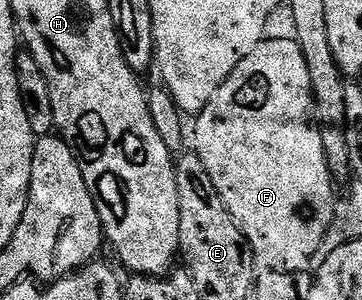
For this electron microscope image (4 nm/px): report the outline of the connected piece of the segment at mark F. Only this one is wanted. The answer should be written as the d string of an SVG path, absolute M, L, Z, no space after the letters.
M266 38L243 61L239 61L237 68L230 73L227 81L215 89L215 97L206 99L204 107L200 108L197 124L193 127L192 150L206 166L207 173L210 174L211 181L214 182L215 189L218 190L219 197L224 201L226 208L230 211L239 229L245 235L249 248L253 253L254 260L262 268L271 271L305 271L309 262L317 259L317 250L327 233L327 229L333 220L335 210L335 194L333 195L333 183L335 177L329 172L327 157L323 149L323 137L321 127L315 118L315 108L313 105L313 90L311 89L311 73L307 71L307 61L303 59L303 49L297 43L296 38L272 39Z

